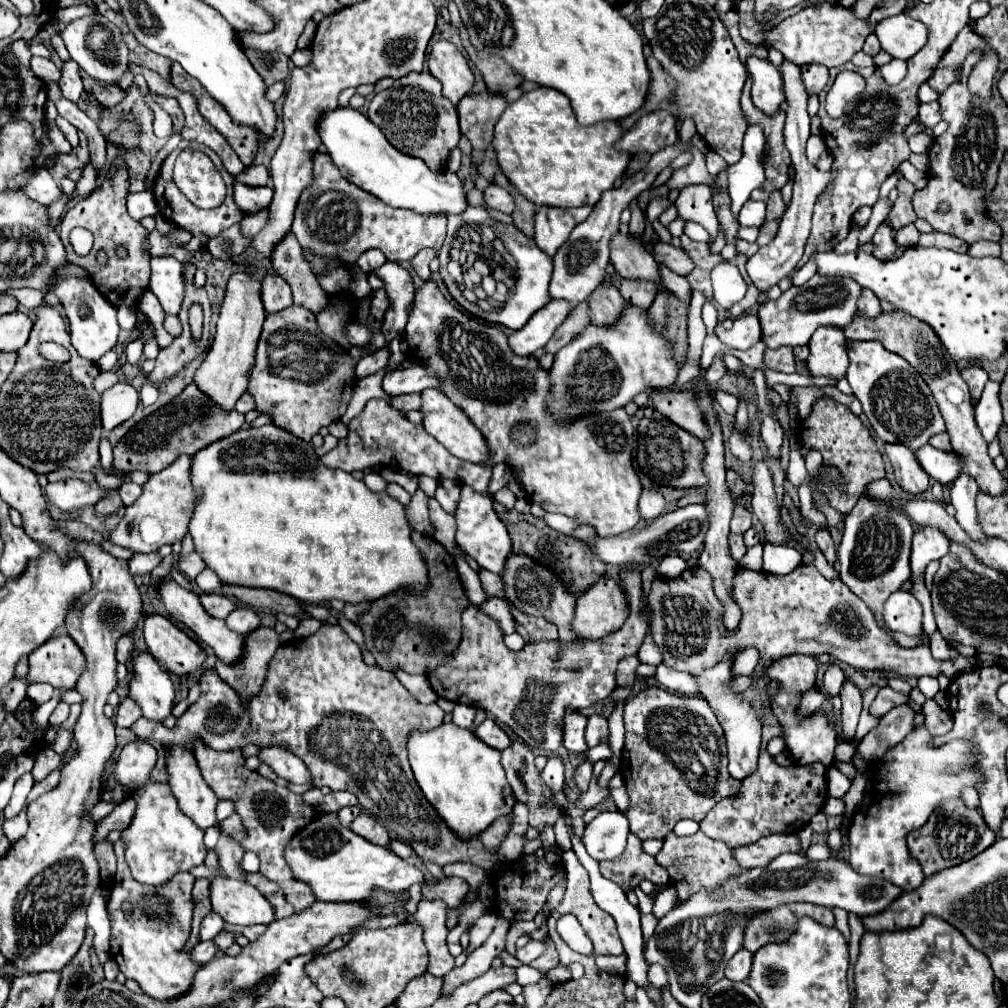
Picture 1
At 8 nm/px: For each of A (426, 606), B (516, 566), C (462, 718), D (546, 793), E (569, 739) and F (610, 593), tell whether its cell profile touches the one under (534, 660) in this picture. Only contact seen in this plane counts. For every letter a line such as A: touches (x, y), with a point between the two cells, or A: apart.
A: touches (458, 644)
B: touches (567, 641)
C: touches (466, 705)
D: touches (528, 745)
E: touches (563, 723)
F: touches (622, 624)

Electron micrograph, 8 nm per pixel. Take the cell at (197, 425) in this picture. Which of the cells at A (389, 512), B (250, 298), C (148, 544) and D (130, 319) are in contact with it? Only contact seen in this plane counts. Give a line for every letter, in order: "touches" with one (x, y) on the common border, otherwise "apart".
A: touches (216, 441)
B: touches (211, 399)
C: touches (172, 462)
D: apart

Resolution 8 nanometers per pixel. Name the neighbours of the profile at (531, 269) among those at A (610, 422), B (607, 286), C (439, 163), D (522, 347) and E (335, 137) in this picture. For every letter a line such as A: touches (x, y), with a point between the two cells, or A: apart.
A: touches (476, 317)
B: apart
C: apart
D: touches (532, 316)
E: touches (459, 213)

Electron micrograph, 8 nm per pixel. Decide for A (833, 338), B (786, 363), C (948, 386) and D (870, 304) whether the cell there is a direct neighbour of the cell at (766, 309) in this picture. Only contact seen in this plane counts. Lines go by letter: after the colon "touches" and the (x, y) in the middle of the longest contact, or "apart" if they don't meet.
A: touches (821, 327)
B: touches (780, 347)
C: touches (851, 321)
D: touches (857, 299)

